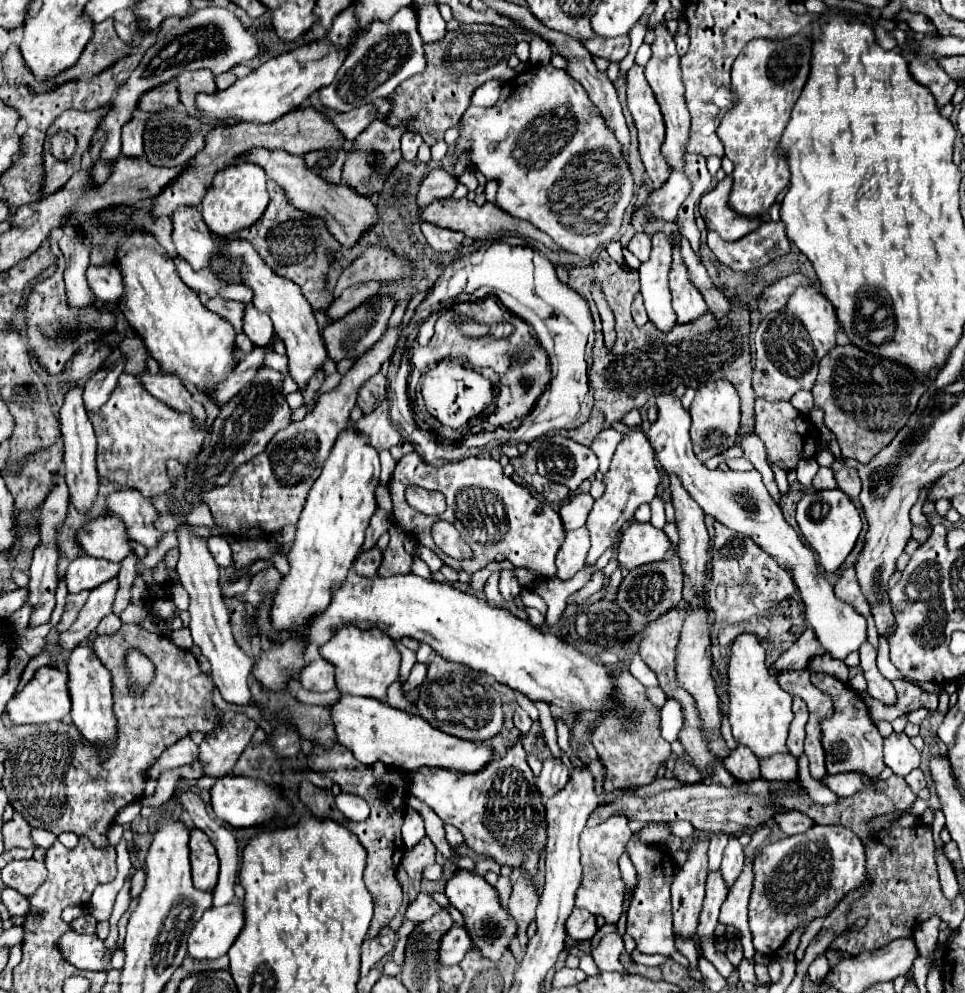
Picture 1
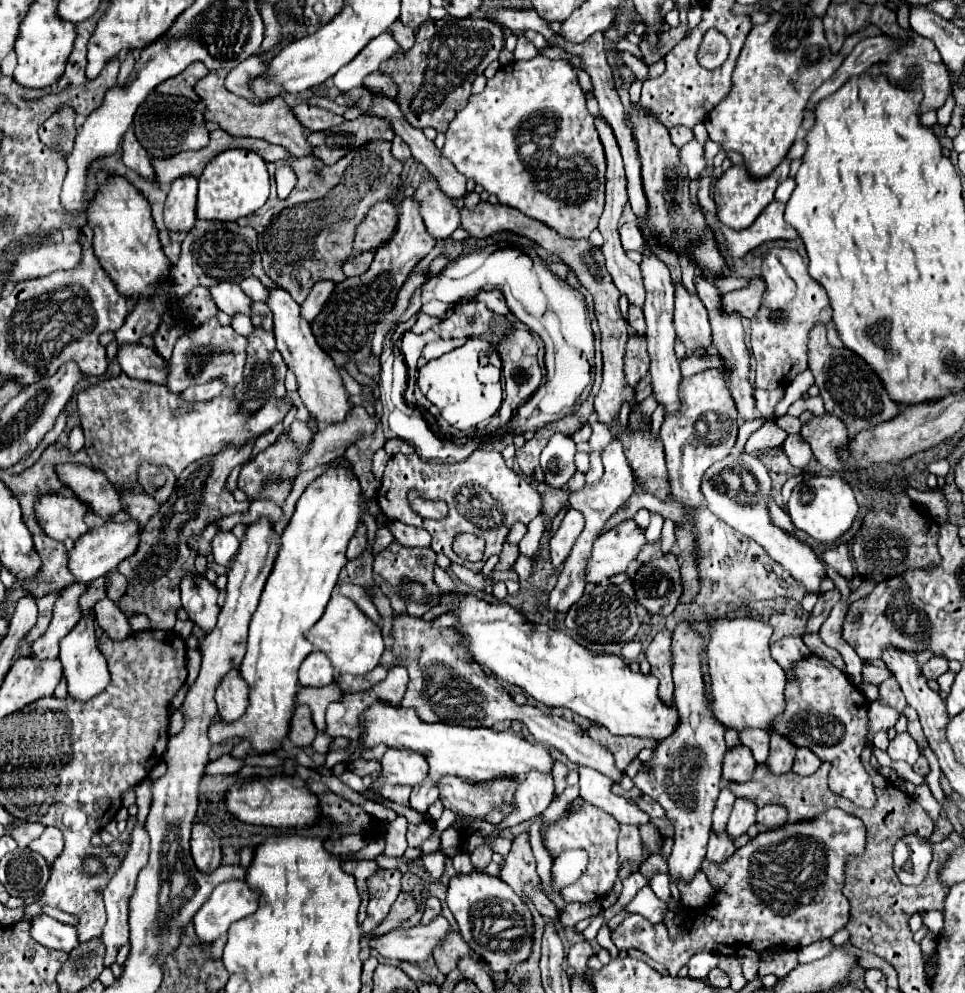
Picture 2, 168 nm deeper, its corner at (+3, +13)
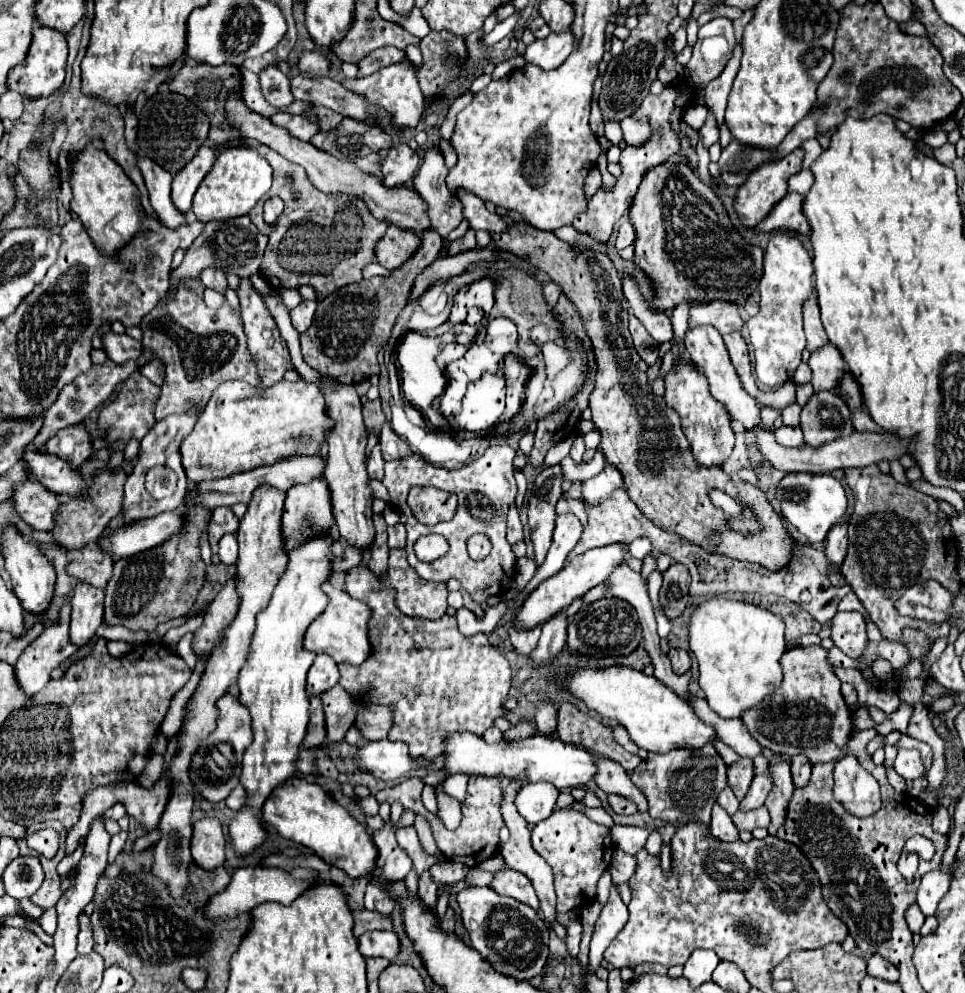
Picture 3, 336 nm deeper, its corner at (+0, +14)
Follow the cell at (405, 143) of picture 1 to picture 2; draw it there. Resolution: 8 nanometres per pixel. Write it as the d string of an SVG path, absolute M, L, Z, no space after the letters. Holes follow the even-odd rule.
M394 136L394 140L392 140L392 154L394 154L394 158L406 162L410 158L410 146L406 146L406 142L402 142L400 136Z

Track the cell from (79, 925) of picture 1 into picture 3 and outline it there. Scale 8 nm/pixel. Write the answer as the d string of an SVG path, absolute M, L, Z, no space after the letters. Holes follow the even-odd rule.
M29 898L21 899L21 905L19 905L20 910L17 915L27 915L34 919L39 918L43 910L40 907L37 907L32 901L29 901Z

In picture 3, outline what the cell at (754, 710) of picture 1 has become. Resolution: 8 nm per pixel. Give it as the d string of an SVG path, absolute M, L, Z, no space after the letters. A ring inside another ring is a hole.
M713 597L695 607L689 625L689 649L699 663L699 687L719 717L739 717L779 687L779 659L787 651L783 629L785 625L777 615L747 601Z

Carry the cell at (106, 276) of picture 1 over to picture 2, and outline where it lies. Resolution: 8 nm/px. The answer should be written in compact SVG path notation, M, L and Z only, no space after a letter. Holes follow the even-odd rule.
M46 244L34 252L20 254L14 266L14 274L8 282L20 282L26 278L48 276L58 270L72 270L82 262L82 244Z

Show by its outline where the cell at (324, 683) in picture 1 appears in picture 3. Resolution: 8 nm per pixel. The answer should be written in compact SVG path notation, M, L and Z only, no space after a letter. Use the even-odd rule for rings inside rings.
M317 655L315 663L307 673L307 693L321 695L329 691L333 685L337 685L337 681L339 681L337 663L329 655Z

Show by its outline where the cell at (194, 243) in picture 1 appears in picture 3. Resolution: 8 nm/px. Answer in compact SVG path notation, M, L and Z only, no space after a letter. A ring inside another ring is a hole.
M205 143L197 155L193 157L193 161L189 161L175 177L173 177L173 191L171 191L171 199L177 205L177 209L181 209L183 213L187 213L191 209L191 201L193 195L199 187L199 183L203 181L203 177L209 173L209 169L213 167L217 159L217 151L211 143Z

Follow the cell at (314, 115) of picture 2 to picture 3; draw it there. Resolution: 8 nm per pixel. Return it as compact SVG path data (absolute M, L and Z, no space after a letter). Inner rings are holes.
M275 113L269 117L275 125L285 127L291 137L297 137L299 141L309 141L317 131L319 131L319 123L311 123L307 117L301 115L287 115L287 113Z

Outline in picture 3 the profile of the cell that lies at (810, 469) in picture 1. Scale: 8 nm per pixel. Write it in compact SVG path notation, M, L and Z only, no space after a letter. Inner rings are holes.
M783 425L775 431L777 435L777 443L785 445L785 447L797 447L797 445L803 445L803 431L801 427L789 427L789 425Z

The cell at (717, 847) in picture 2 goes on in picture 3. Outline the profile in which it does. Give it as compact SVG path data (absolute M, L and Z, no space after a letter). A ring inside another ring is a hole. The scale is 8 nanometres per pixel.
M717 803L713 805L713 813L711 813L711 831L713 831L713 837L717 837L721 841L735 841L735 839L739 839L737 837L737 827L733 825L731 817Z

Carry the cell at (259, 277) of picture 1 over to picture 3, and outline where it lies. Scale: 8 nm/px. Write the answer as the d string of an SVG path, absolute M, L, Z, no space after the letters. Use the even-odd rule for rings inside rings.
M339 381L337 389L325 391L325 403L327 403L327 413L335 419L335 427L329 431L327 443L329 443L329 463L325 467L323 477L329 483L331 489L331 499L333 499L333 517L335 517L335 525L341 533L341 537L357 547L357 549L365 549L369 545L373 545L375 541L375 527L373 527L373 511L371 511L371 503L373 503L373 491L369 487L369 475L365 471L365 447L367 447L367 427L363 423L361 417L361 401L359 395L355 393L355 387L347 387L341 385Z

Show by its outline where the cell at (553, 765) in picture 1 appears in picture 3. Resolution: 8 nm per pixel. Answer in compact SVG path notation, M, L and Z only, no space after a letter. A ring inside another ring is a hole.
M529 783L517 793L517 811L527 823L539 823L547 819L557 803L559 791L549 783Z

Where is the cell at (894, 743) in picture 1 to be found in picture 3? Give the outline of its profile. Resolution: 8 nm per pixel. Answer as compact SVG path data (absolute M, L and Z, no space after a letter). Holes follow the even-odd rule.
M901 749L897 753L897 759L895 759L895 771L905 777L905 779L919 779L921 775L925 775L925 767L921 763L921 757L915 749L907 751L907 749Z

